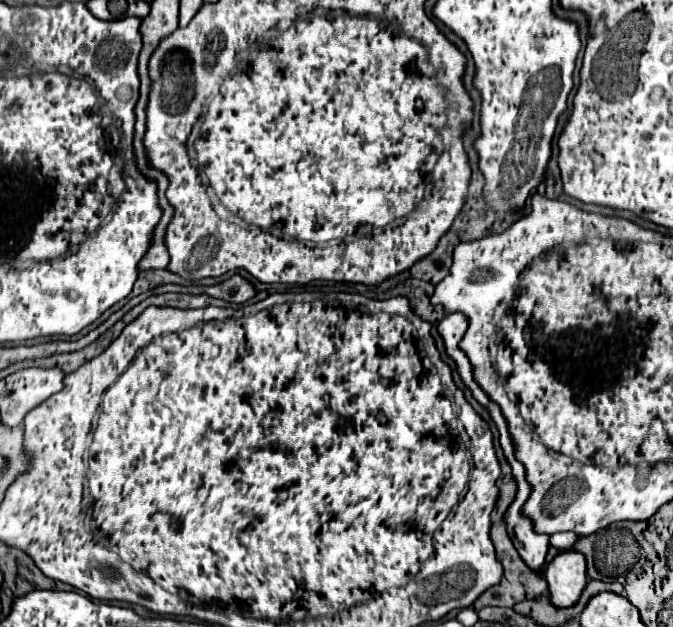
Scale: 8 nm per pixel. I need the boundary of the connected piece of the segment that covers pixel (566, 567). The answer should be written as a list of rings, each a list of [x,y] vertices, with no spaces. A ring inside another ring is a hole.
[[[577,550],[559,552],[545,568],[551,602],[555,606],[571,606],[579,600],[587,584],[587,562]]]

